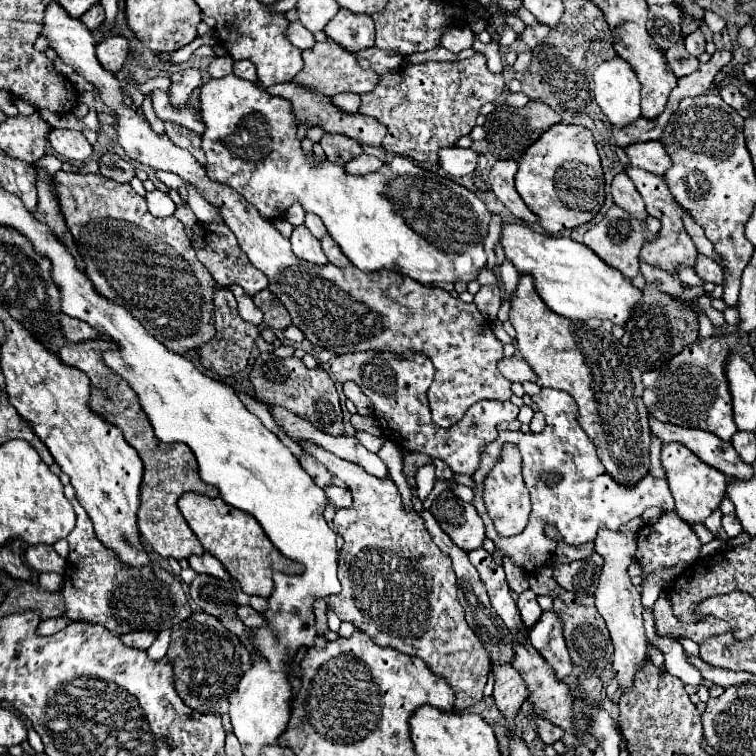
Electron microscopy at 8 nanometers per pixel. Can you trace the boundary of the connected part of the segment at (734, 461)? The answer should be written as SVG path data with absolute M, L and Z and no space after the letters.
M650 419L650 429L654 435L660 437L662 443L678 441L686 445L696 457L700 457L710 467L722 471L726 477L746 481L754 475L752 465L742 463L738 453L734 451L732 443L718 439L716 435L710 435L702 429L686 429L670 423L660 423L656 419Z

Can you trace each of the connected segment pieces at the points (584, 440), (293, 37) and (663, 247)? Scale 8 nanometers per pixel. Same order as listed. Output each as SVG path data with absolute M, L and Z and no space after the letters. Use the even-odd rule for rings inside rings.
M542 389L532 401L546 415L546 427L542 433L522 433L522 431L502 431L498 439L484 449L478 469L472 475L474 480L474 501L478 515L486 525L486 537L494 541L494 545L520 569L526 573L538 571L556 551L558 543L544 535L544 525L552 523L562 535L566 545L580 545L586 541L594 541L600 527L620 529L630 519L640 517L648 507L660 507L662 511L674 511L674 499L670 495L668 483L664 479L656 479L646 475L636 487L624 489L614 483L606 469L602 467L594 443L588 435L578 427L574 399L558 389ZM502 443L514 443L522 455L522 479L530 491L532 511L526 529L516 537L500 537L494 531L492 519L486 513L483 500L483 483L492 467L500 460Z
M292 21L290 25L288 25L288 29L286 29L286 39L294 45L294 47L298 47L298 49L310 49L316 41L314 41L314 35L310 33L310 31L306 31L304 27L302 27L302 23L298 23L298 21Z
M626 167L624 173L632 179L632 183L638 189L638 193L642 195L642 199L646 203L648 215L656 217L662 223L662 229L658 233L658 239L652 241L652 243L644 243L644 247L640 251L640 259L646 261L646 263L650 263L650 265L654 265L654 267L660 267L660 269L664 269L668 273L674 273L674 275L676 275L678 265L682 265L682 263L694 265L698 253L696 253L696 247L694 247L690 235L682 227L682 213L684 213L684 209L670 195L670 189L666 187L664 179L658 177L658 175L650 175L648 171L642 171L642 169L634 169L634 167Z

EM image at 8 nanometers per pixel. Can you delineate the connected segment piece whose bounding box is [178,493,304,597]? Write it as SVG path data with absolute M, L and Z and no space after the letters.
M184 493L178 499L178 509L184 515L188 527L194 531L194 535L202 543L202 547L224 565L224 569L240 583L240 587L246 595L270 597L270 589L274 585L272 583L274 571L282 571L288 575L300 575L304 571L304 567L300 563L286 559L270 543L264 529L252 515L230 507L220 497L212 499L208 495L200 495L200 493Z

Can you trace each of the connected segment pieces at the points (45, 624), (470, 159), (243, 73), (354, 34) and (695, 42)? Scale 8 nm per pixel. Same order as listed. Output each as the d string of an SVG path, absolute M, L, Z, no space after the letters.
M48 619L48 621L42 621L42 623L40 623L38 633L40 633L40 635L52 635L52 633L56 633L58 629L68 627L70 623L72 623L72 621L68 621L68 619Z
M446 147L440 151L440 167L452 177L464 177L478 165L478 153L474 149Z
M236 61L234 63L234 71L232 71L236 77L240 79L246 79L246 81L252 81L256 83L256 71L254 71L254 65L252 63L246 63L246 61Z
M340 9L324 27L324 33L348 51L360 51L374 45L374 21L370 15L354 15Z
M696 29L692 31L690 35L686 35L686 51L694 57L698 57L700 53L704 53L704 45L706 45L706 35L702 29Z

